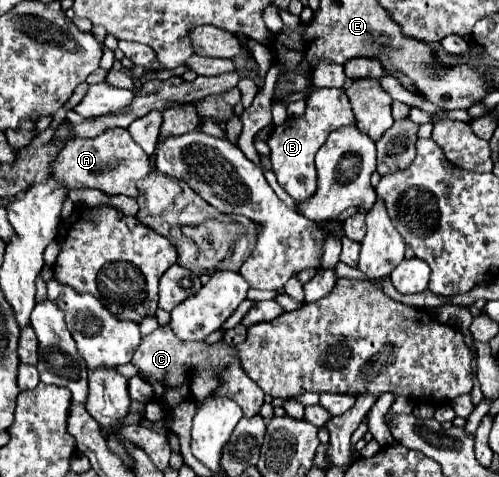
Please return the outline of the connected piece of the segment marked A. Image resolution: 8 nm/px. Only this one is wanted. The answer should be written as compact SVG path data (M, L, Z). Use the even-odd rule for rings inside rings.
M114 128L92 140L68 140L66 148L58 154L58 160L54 160L50 170L54 172L54 176L64 180L68 188L94 188L108 196L124 194L136 198L136 182L146 178L154 168L150 164L150 158L132 140L132 136L122 128Z

